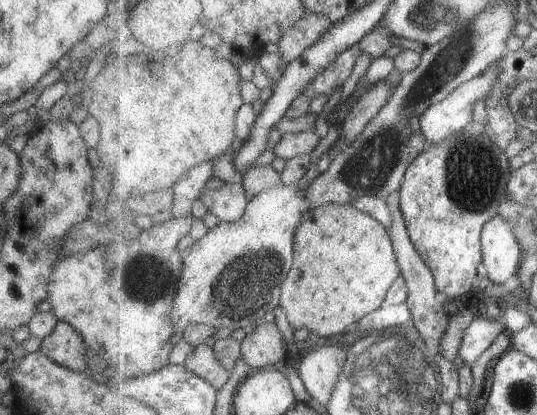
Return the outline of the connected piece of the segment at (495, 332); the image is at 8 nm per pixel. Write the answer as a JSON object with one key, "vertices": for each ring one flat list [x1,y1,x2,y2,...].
{"vertices":[[504,316,501,318,478,318,467,329,463,342,461,343,461,349,459,349,458,357,463,359,465,365,472,367,475,365,477,358,487,351,495,339,501,334,508,333,504,322]]}

